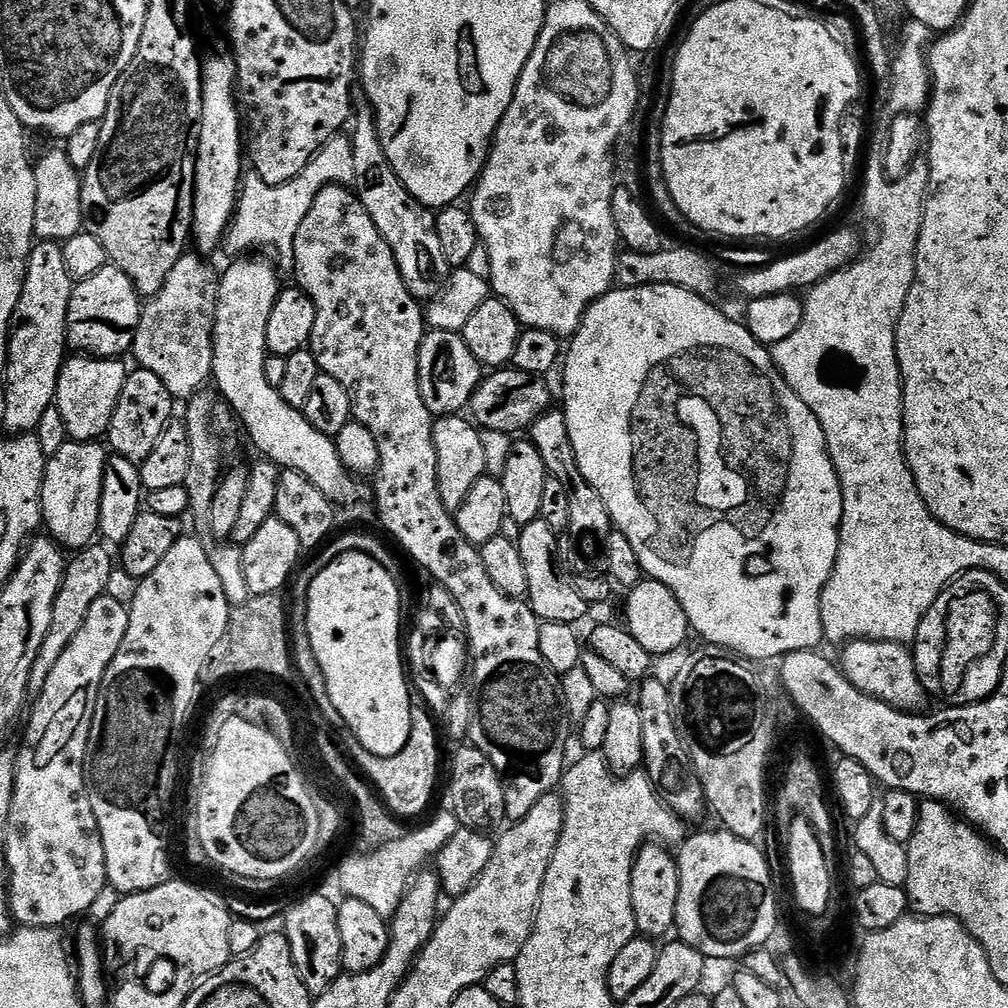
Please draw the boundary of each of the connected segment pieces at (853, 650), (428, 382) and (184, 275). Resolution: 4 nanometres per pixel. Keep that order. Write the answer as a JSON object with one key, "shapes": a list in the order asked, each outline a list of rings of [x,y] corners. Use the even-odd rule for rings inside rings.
{"shapes":[[[[853,638],[843,645],[844,677],[857,688],[873,696],[875,700],[885,700],[890,706],[899,708],[902,712],[916,712],[924,704],[926,691],[919,680],[916,669],[916,659],[905,645],[895,644],[889,640],[865,640]]],[[[429,331],[420,347],[418,370],[422,402],[426,402],[436,418],[463,413],[482,379],[482,365],[470,354],[470,346],[466,346],[459,332]]],[[[186,254],[170,270],[170,278],[158,290],[158,294],[151,297],[143,305],[140,314],[140,325],[132,343],[131,355],[136,356],[139,367],[150,370],[162,378],[162,386],[170,390],[170,394],[177,401],[188,402],[196,392],[203,389],[212,380],[212,335],[216,321],[216,307],[218,306],[218,290],[220,289],[220,276],[200,254]]]]}

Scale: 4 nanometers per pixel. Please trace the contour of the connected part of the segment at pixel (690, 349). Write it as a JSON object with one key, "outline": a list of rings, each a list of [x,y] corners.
{"outline":[[[651,284],[651,285],[650,285],[650,286],[638,286],[638,287],[637,287],[637,288],[622,288],[622,287],[619,287],[619,286],[616,286],[616,287],[613,287],[613,289],[612,289],[612,291],[611,291],[611,292],[608,292],[608,293],[607,293],[607,294],[606,294],[606,295],[605,295],[605,296],[599,296],[599,298],[598,298],[598,299],[596,299],[596,300],[595,300],[595,302],[594,302],[594,303],[593,303],[593,304],[592,304],[592,305],[591,305],[591,306],[590,306],[590,307],[589,307],[589,308],[588,308],[588,309],[587,309],[587,310],[586,310],[586,314],[585,314],[585,315],[584,315],[584,321],[583,321],[583,322],[581,322],[581,324],[580,324],[580,329],[579,329],[579,330],[577,330],[577,331],[576,331],[576,335],[575,335],[575,336],[573,336],[573,337],[571,337],[571,340],[570,340],[570,343],[569,343],[569,344],[572,344],[572,345],[570,345],[570,346],[569,346],[569,348],[568,348],[568,345],[567,345],[567,348],[566,348],[566,355],[565,355],[565,356],[564,356],[564,357],[563,357],[563,360],[562,360],[562,372],[563,372],[563,368],[564,368],[564,405],[562,405],[562,411],[563,411],[563,413],[564,413],[564,417],[565,417],[565,418],[566,418],[566,428],[567,428],[567,429],[568,429],[568,430],[570,430],[570,444],[571,444],[571,445],[572,445],[572,446],[574,446],[574,454],[575,454],[575,455],[576,455],[576,465],[577,465],[577,466],[578,466],[578,468],[579,468],[579,470],[580,470],[580,473],[581,473],[581,474],[582,474],[582,476],[583,476],[583,477],[584,477],[584,478],[586,478],[586,482],[590,482],[590,486],[594,486],[594,490],[595,490],[595,491],[596,491],[596,492],[597,492],[597,494],[599,494],[599,495],[600,495],[600,496],[601,496],[601,498],[602,498],[602,502],[606,502],[606,510],[607,510],[607,511],[608,511],[608,513],[609,513],[609,514],[610,514],[610,518],[611,518],[611,519],[612,519],[612,523],[613,523],[613,525],[614,525],[614,528],[615,528],[615,531],[617,531],[617,532],[621,532],[621,533],[622,533],[622,535],[624,535],[624,536],[625,536],[625,537],[626,537],[626,538],[630,538],[630,546],[634,546],[634,554],[638,554],[638,562],[642,562],[642,570],[643,570],[643,571],[644,571],[644,575],[645,575],[645,577],[647,577],[647,579],[649,579],[649,580],[657,580],[657,581],[658,581],[658,582],[662,582],[662,583],[663,583],[663,584],[665,584],[665,585],[666,585],[666,586],[667,586],[667,588],[669,588],[669,589],[670,589],[670,590],[671,590],[671,591],[672,591],[672,593],[673,593],[673,594],[674,594],[674,595],[676,595],[676,597],[677,597],[677,598],[678,598],[678,602],[679,602],[679,603],[680,603],[680,605],[681,605],[681,606],[682,606],[682,610],[683,610],[683,611],[684,611],[684,613],[685,613],[685,614],[686,614],[686,618],[687,618],[687,619],[688,619],[688,623],[689,623],[689,625],[690,625],[690,628],[691,628],[691,631],[692,631],[692,632],[693,632],[693,633],[695,633],[695,635],[696,635],[696,632],[697,632],[697,634],[698,634],[698,635],[700,635],[700,636],[701,636],[701,638],[702,638],[702,639],[704,639],[704,640],[709,640],[709,642],[710,642],[710,643],[712,643],[712,644],[717,644],[717,646],[718,646],[718,647],[720,647],[720,648],[729,648],[729,650],[730,650],[730,651],[732,651],[732,652],[729,652],[729,653],[732,653],[732,654],[735,654],[735,655],[736,655],[736,656],[737,656],[737,657],[740,657],[740,658],[743,658],[743,659],[744,659],[744,660],[745,660],[745,661],[748,661],[748,662],[753,662],[753,661],[752,661],[752,660],[772,660],[772,659],[774,659],[774,658],[775,658],[775,656],[777,656],[777,658],[783,658],[783,657],[785,657],[785,656],[787,656],[787,655],[788,655],[788,653],[790,653],[790,652],[806,652],[806,651],[809,651],[809,650],[816,650],[816,649],[819,649],[819,648],[820,648],[820,647],[821,647],[821,646],[820,646],[820,645],[819,645],[819,644],[820,644],[820,640],[821,640],[821,641],[823,641],[823,640],[824,640],[824,639],[825,639],[825,634],[824,634],[824,627],[823,627],[823,626],[822,626],[822,614],[821,614],[821,613],[820,613],[820,599],[821,599],[821,598],[822,598],[822,590],[823,590],[823,589],[824,589],[824,587],[825,587],[825,586],[826,586],[826,582],[827,582],[827,581],[828,581],[828,579],[829,579],[829,578],[830,578],[830,574],[831,574],[831,573],[832,573],[832,571],[833,571],[833,570],[834,570],[834,562],[835,562],[835,561],[836,561],[836,559],[837,559],[837,558],[838,558],[838,546],[839,546],[839,545],[840,545],[840,523],[841,523],[841,522],[842,522],[842,486],[841,486],[841,485],[840,485],[840,479],[839,479],[839,478],[838,478],[838,474],[837,474],[837,473],[836,473],[836,467],[835,467],[835,466],[834,466],[834,462],[833,462],[833,461],[832,461],[832,459],[831,459],[831,458],[830,458],[830,454],[829,454],[829,453],[828,453],[828,443],[827,443],[827,442],[826,442],[826,434],[825,434],[825,433],[824,433],[824,431],[823,431],[823,430],[822,430],[822,426],[821,426],[821,425],[820,425],[820,423],[819,423],[819,422],[818,422],[818,418],[817,418],[817,417],[816,417],[816,415],[814,415],[814,414],[813,414],[813,412],[812,412],[812,411],[811,411],[811,410],[810,410],[810,406],[806,406],[806,402],[802,402],[802,398],[798,398],[798,394],[797,394],[797,393],[796,393],[796,391],[794,391],[794,389],[793,389],[793,388],[791,388],[791,387],[790,387],[790,385],[789,385],[789,384],[787,384],[787,383],[786,383],[786,382],[785,382],[785,380],[784,380],[784,376],[783,376],[783,375],[782,375],[782,374],[781,374],[781,372],[779,372],[779,371],[778,371],[778,369],[776,369],[776,364],[775,364],[775,363],[774,363],[774,361],[773,361],[773,360],[772,360],[772,353],[771,353],[771,351],[769,351],[769,349],[768,349],[768,348],[767,348],[767,347],[765,347],[765,345],[763,345],[763,344],[759,344],[759,343],[758,343],[758,342],[757,342],[757,340],[756,340],[756,339],[755,339],[755,338],[754,338],[754,337],[753,337],[753,336],[752,336],[752,335],[751,335],[751,334],[750,334],[750,330],[749,330],[749,329],[748,329],[748,328],[747,328],[747,326],[745,326],[745,325],[744,325],[744,324],[743,324],[743,323],[741,323],[741,321],[740,321],[740,324],[739,324],[739,322],[738,322],[738,321],[736,321],[736,320],[731,320],[731,318],[730,318],[730,317],[728,317],[728,316],[727,316],[727,314],[726,314],[726,313],[724,313],[724,312],[719,312],[719,310],[718,310],[718,309],[716,309],[716,308],[715,308],[715,306],[714,306],[714,305],[712,305],[712,303],[713,303],[713,301],[712,301],[712,300],[711,300],[711,299],[708,299],[708,298],[705,298],[705,297],[702,297],[702,296],[699,296],[699,295],[698,295],[698,294],[694,294],[694,293],[693,293],[693,292],[691,292],[691,291],[690,291],[690,290],[682,290],[682,289],[681,289],[681,288],[679,288],[679,287],[678,287],[678,286],[666,286],[666,285],[665,285],[665,284]]]}

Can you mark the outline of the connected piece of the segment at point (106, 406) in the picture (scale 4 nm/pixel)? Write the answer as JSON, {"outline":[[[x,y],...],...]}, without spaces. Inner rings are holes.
{"outline":[[[83,354],[65,359],[60,368],[54,406],[58,414],[62,414],[62,422],[66,422],[66,430],[72,440],[96,442],[107,433],[114,418],[114,406],[118,406],[118,394],[122,394],[122,386],[130,371],[129,365],[124,365],[124,362],[120,358]]]}

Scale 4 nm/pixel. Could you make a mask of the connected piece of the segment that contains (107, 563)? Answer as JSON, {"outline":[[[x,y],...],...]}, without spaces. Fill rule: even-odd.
{"outline":[[[96,547],[81,548],[73,555],[76,556],[73,560],[71,557],[67,561],[64,577],[54,602],[46,642],[42,642],[42,650],[38,650],[38,658],[34,658],[34,666],[30,670],[29,693],[39,693],[40,689],[46,686],[46,678],[50,678],[50,670],[54,670],[58,658],[62,658],[62,650],[66,650],[66,646],[70,646],[74,634],[78,634],[78,630],[82,630],[82,622],[86,618],[91,604],[106,593],[107,582],[110,579],[110,574],[114,571],[114,556],[107,552],[107,550],[109,551],[107,547],[104,547],[105,549]]]}

